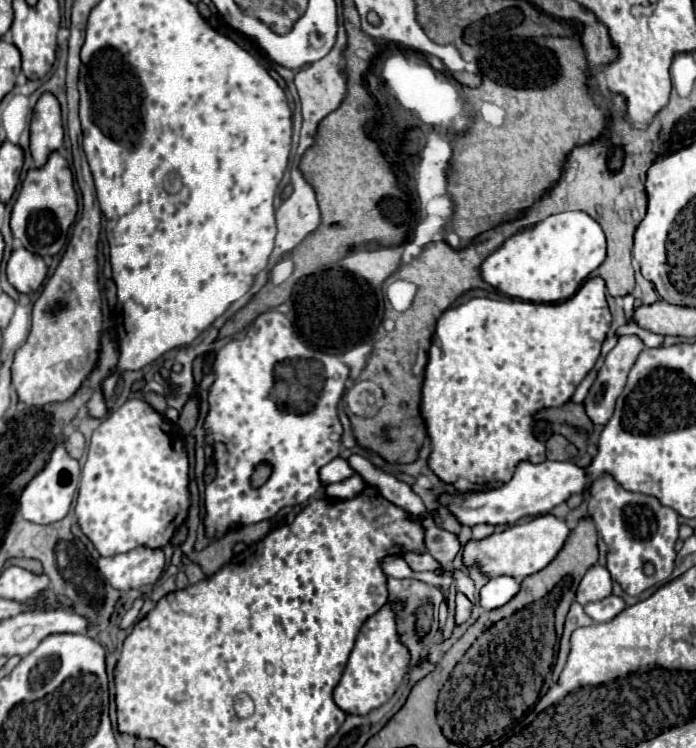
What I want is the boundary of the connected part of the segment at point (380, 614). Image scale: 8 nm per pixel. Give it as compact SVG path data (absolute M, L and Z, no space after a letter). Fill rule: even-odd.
M385 605L381 611L377 611L373 617L365 621L361 627L353 653L347 661L345 673L335 687L335 703L345 711L345 713L357 713L365 715L371 709L383 705L385 701L391 699L395 689L399 687L405 671L407 671L407 649L397 641L397 631L395 631L395 617L391 605Z

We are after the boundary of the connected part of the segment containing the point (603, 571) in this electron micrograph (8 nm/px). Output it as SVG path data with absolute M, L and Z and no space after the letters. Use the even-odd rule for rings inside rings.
M593 565L585 577L579 583L577 589L577 601L581 605L593 603L593 601L601 601L605 597L609 597L613 593L613 579L611 573L607 571L607 567L601 565Z

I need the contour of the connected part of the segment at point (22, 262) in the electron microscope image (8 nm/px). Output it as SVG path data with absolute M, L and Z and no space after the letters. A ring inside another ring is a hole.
M19 247L7 261L7 277L19 293L33 293L43 285L47 277L47 265L39 255Z

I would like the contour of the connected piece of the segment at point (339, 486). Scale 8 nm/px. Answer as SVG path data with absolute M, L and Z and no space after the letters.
M355 474L353 477L346 479L345 481L325 485L326 494L331 499L353 499L353 497L359 495L363 489L366 488L366 483L363 479Z

